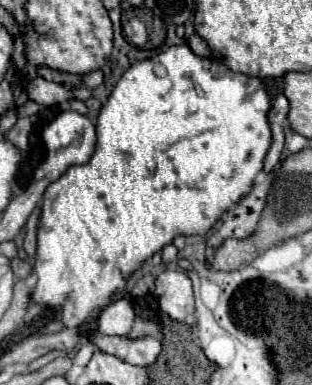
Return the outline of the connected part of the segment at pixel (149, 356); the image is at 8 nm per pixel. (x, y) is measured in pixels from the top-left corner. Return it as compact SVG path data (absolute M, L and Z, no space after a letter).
M94 333L90 339L98 351L114 355L120 361L138 365L138 367L152 365L162 349L160 343L156 343L156 339L130 341L126 337L110 337L110 335L102 335L102 333Z

